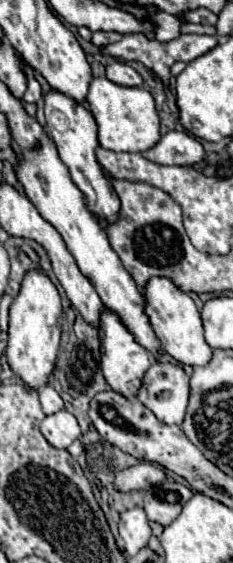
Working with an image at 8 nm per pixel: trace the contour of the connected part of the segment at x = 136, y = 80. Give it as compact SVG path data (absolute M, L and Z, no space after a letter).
M110 62L106 66L106 78L118 86L142 86L140 74L126 62Z

